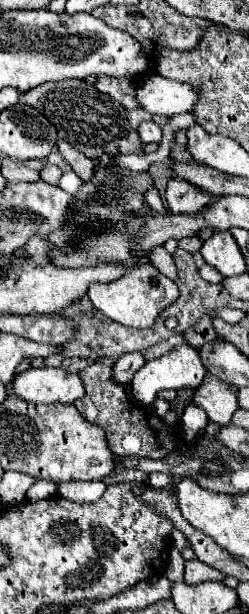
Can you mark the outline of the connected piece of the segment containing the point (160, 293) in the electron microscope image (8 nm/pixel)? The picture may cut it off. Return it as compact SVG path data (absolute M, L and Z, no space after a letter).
M142 264L140 268L136 268L136 270L128 272L126 276L118 278L116 282L108 282L108 284L94 282L88 290L88 298L92 300L96 310L100 310L104 316L108 316L110 320L114 320L122 326L150 328L154 324L154 320L158 318L158 314L166 306L176 302L178 286L176 286L174 280L160 274L152 264Z

